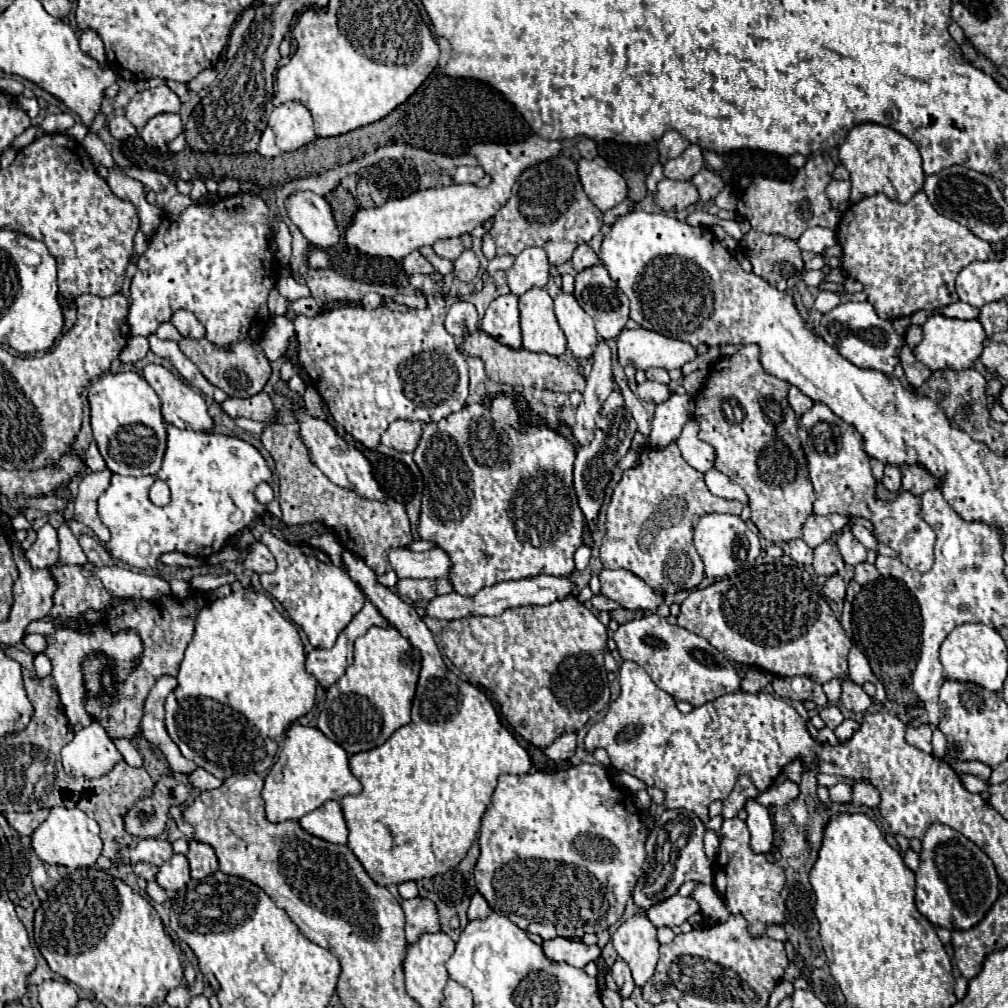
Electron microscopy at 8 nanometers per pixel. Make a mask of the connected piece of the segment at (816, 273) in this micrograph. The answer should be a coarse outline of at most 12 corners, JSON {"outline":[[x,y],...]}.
{"outline":[[832,269],[808,271],[804,276],[806,285],[818,287],[824,276]]}

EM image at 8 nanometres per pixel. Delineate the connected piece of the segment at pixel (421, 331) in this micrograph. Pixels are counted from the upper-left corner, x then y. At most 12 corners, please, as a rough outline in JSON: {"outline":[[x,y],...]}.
{"outline":[[443,297],[297,317],[299,361],[367,449],[467,399]]}

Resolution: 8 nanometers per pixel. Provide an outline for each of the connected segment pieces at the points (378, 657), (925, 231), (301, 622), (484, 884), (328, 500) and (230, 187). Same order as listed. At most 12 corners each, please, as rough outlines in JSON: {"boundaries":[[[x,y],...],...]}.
{"boundaries":[[[371,627],[317,727],[347,753],[411,721],[421,653]],[[923,191],[843,213],[845,277],[889,321],[959,301],[995,257]],[[269,531],[261,575],[313,647],[331,649],[365,595],[321,549]],[[601,765],[499,777],[475,865],[519,929],[621,919],[647,829]],[[299,423],[261,435],[287,525],[319,521],[343,549],[387,573],[413,541],[405,507],[331,483]],[[233,178],[218,182],[218,195],[226,198],[240,190]]]}

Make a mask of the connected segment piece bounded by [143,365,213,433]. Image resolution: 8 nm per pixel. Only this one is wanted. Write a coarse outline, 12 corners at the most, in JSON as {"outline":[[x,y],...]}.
{"outline":[[161,365],[143,369],[179,429],[213,431],[201,393]]}

